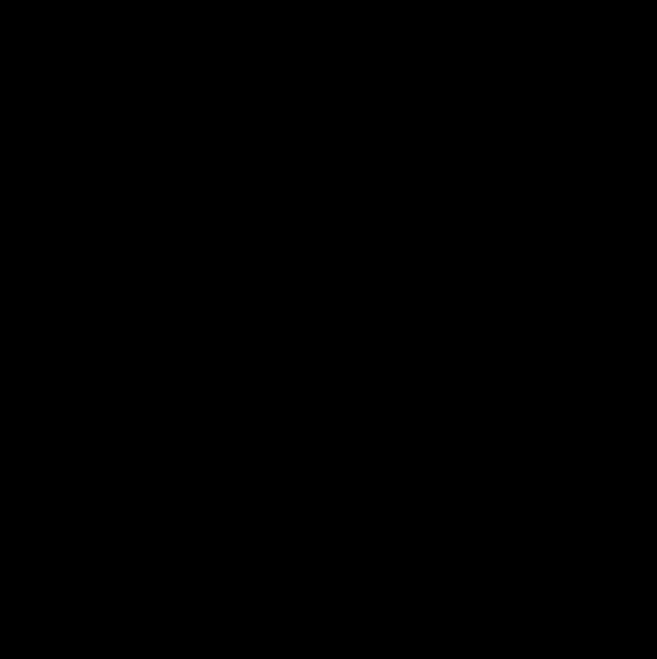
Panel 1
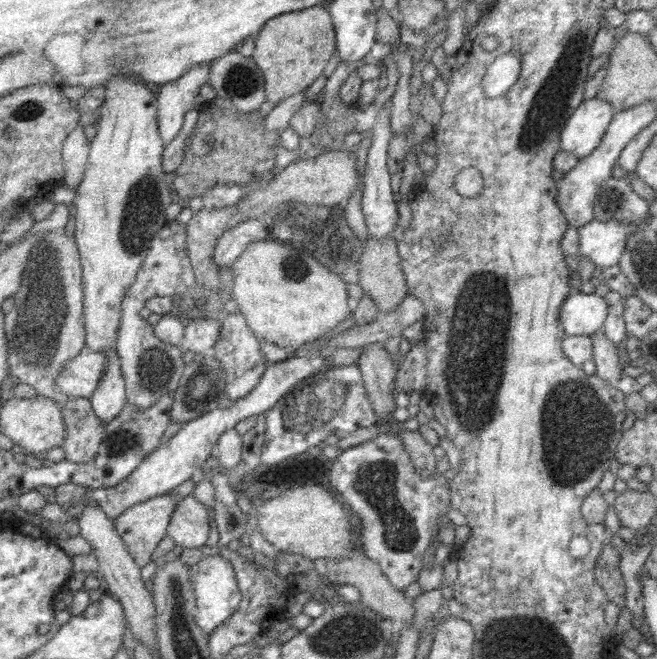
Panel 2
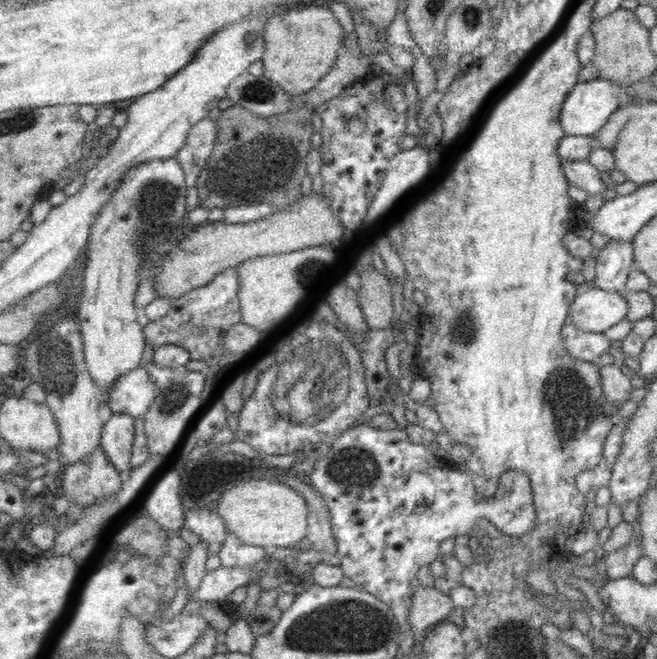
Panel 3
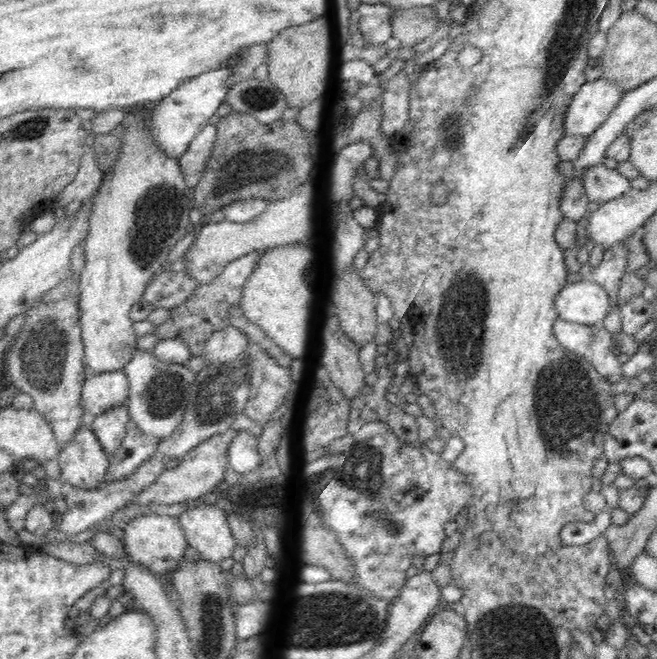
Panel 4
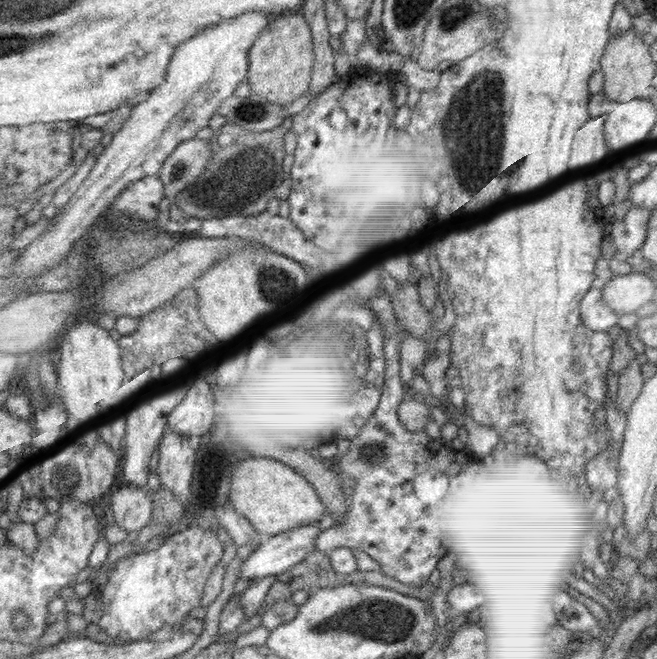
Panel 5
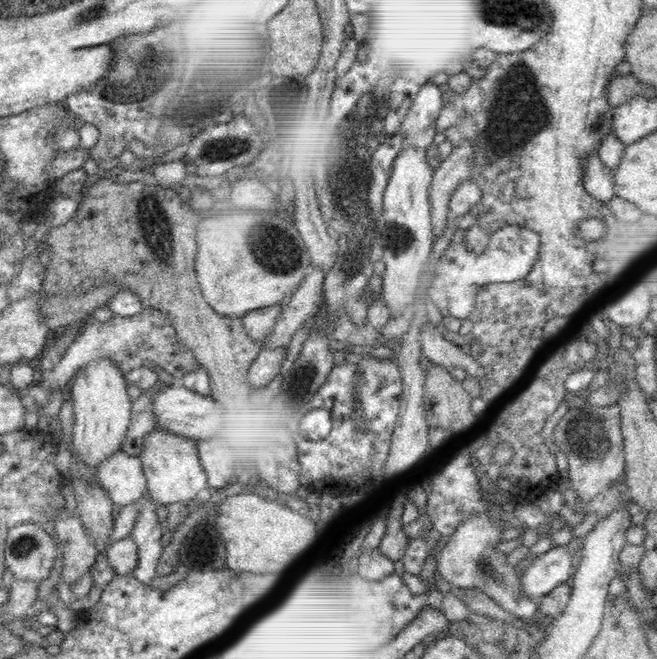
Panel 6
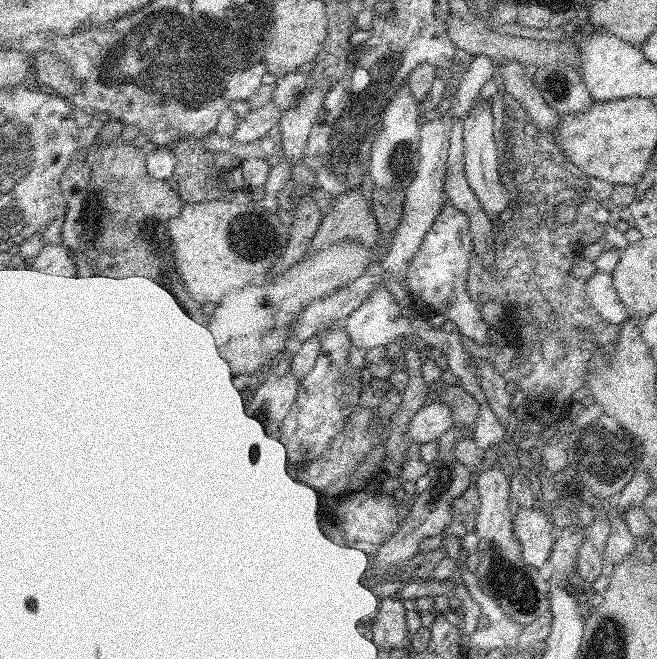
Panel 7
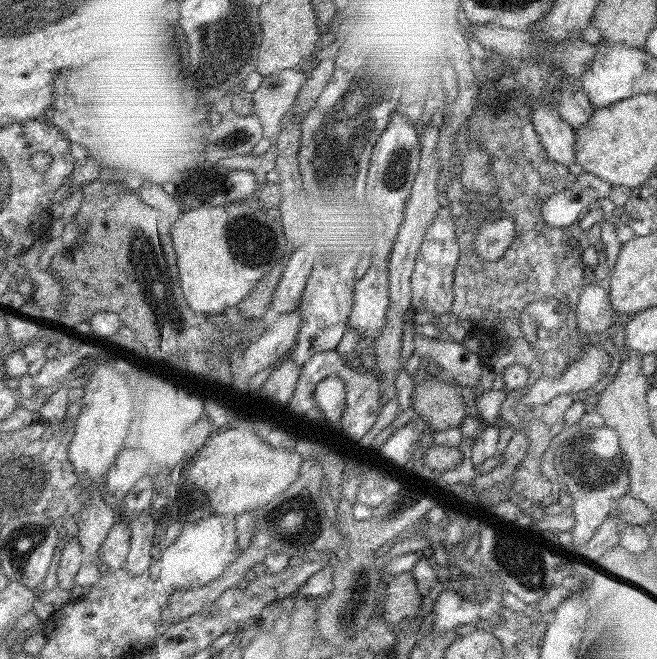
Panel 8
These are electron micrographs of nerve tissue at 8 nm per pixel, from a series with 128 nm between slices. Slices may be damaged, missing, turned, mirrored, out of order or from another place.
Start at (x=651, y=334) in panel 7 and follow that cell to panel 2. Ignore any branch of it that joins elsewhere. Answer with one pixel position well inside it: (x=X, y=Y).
(x=582, y=314)

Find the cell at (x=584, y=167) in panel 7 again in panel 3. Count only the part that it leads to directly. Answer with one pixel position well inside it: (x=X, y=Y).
(x=649, y=141)

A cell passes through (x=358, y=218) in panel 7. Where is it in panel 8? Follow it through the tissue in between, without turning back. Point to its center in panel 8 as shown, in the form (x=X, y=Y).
(x=288, y=298)

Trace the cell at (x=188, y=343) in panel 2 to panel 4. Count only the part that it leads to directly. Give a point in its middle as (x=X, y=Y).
(x=229, y=345)

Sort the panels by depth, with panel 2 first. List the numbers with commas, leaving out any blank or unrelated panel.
2, 4, 3, 5, 6, 8, 7

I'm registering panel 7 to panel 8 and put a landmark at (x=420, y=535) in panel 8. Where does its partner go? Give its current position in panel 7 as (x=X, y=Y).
(x=410, y=572)

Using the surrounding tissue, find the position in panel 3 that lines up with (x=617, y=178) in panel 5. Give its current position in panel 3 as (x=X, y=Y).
(x=601, y=198)

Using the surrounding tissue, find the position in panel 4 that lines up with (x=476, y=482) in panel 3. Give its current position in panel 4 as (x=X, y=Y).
(x=475, y=474)

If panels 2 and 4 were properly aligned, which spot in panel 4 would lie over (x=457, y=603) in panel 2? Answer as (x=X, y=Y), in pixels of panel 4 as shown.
(x=448, y=589)

